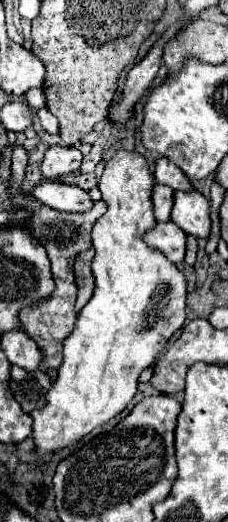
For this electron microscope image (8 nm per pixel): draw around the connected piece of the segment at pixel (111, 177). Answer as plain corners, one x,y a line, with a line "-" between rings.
118,150
104,166
98,188
108,210
94,222
92,244
96,256
92,260
92,272
96,288
86,306
78,312
74,330
66,336
62,344
62,364
58,368
58,378
46,394
46,406
42,410
30,412
34,420
34,450
36,454
54,454
62,448
78,444
94,428
106,424
118,416
134,398
138,388
138,376
144,368
152,366
162,354
164,344
172,338
176,330
184,326
186,320
186,278
160,250
144,242
144,234
156,226
152,190
156,186
154,174
146,158
138,152

